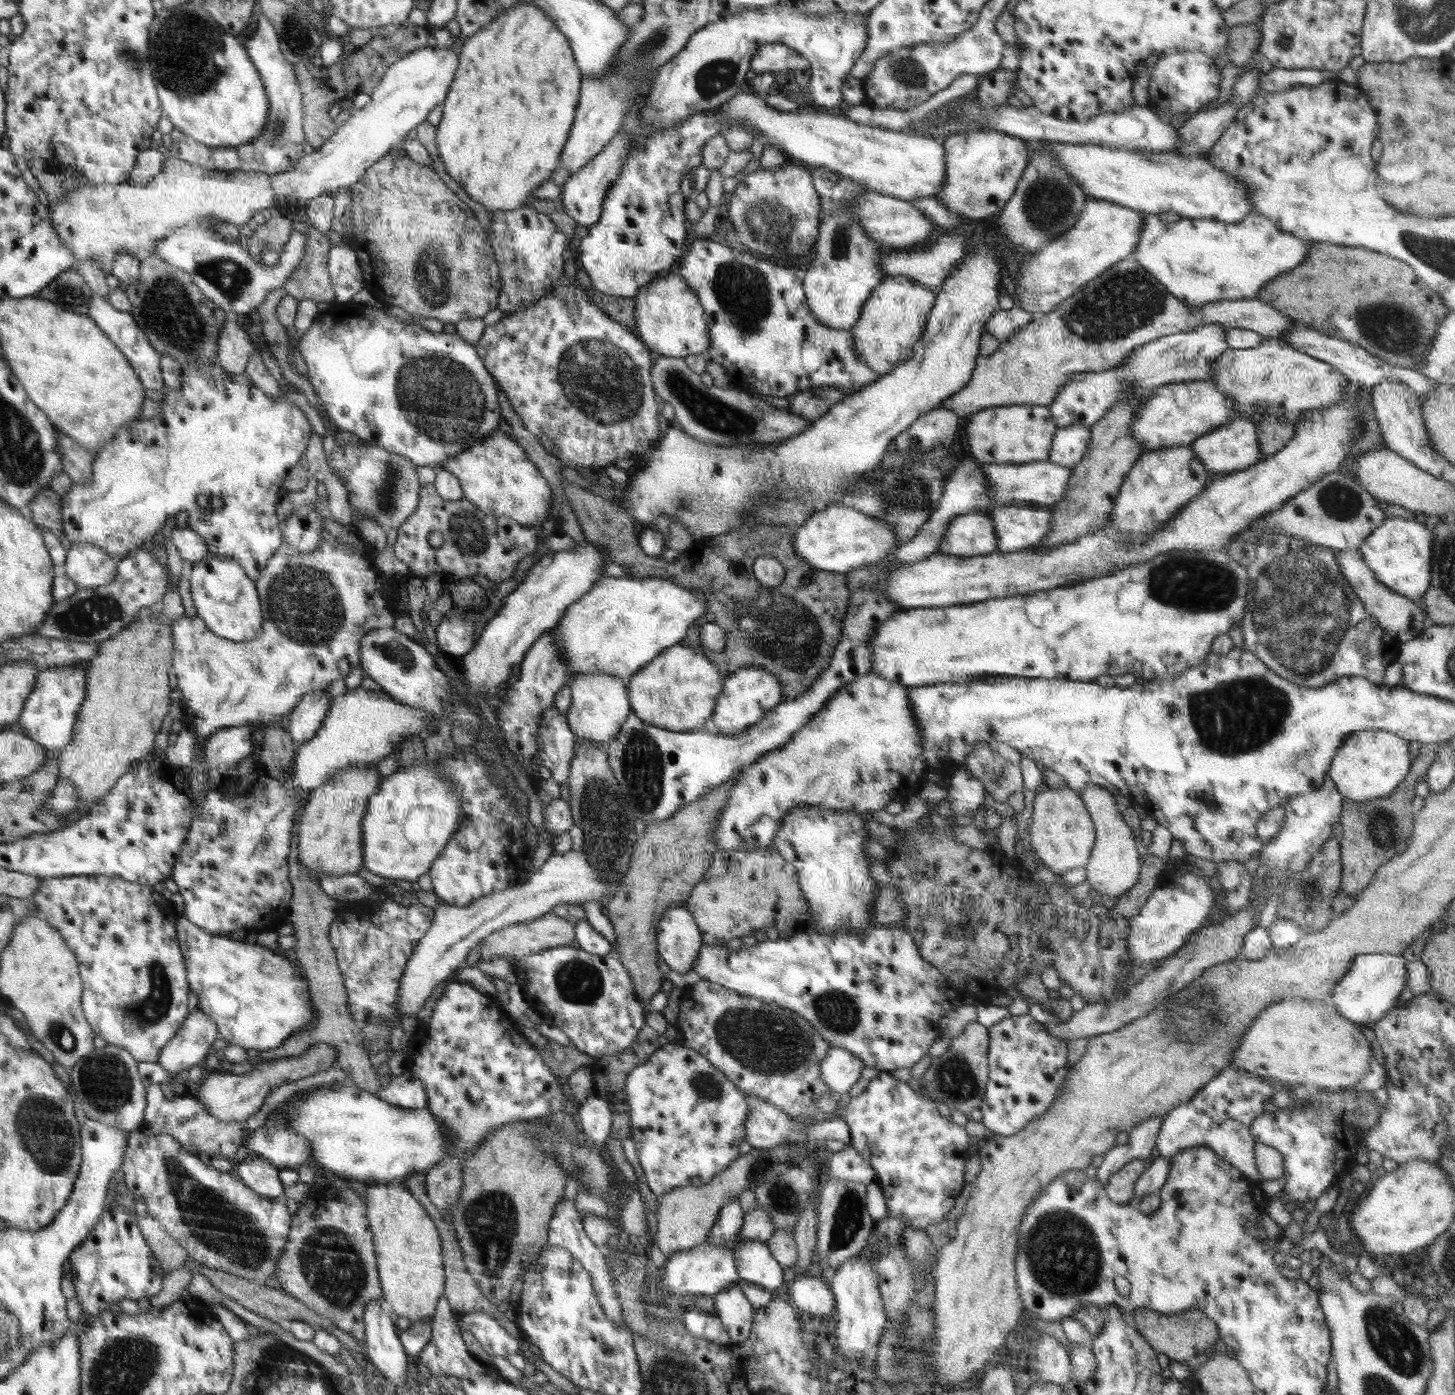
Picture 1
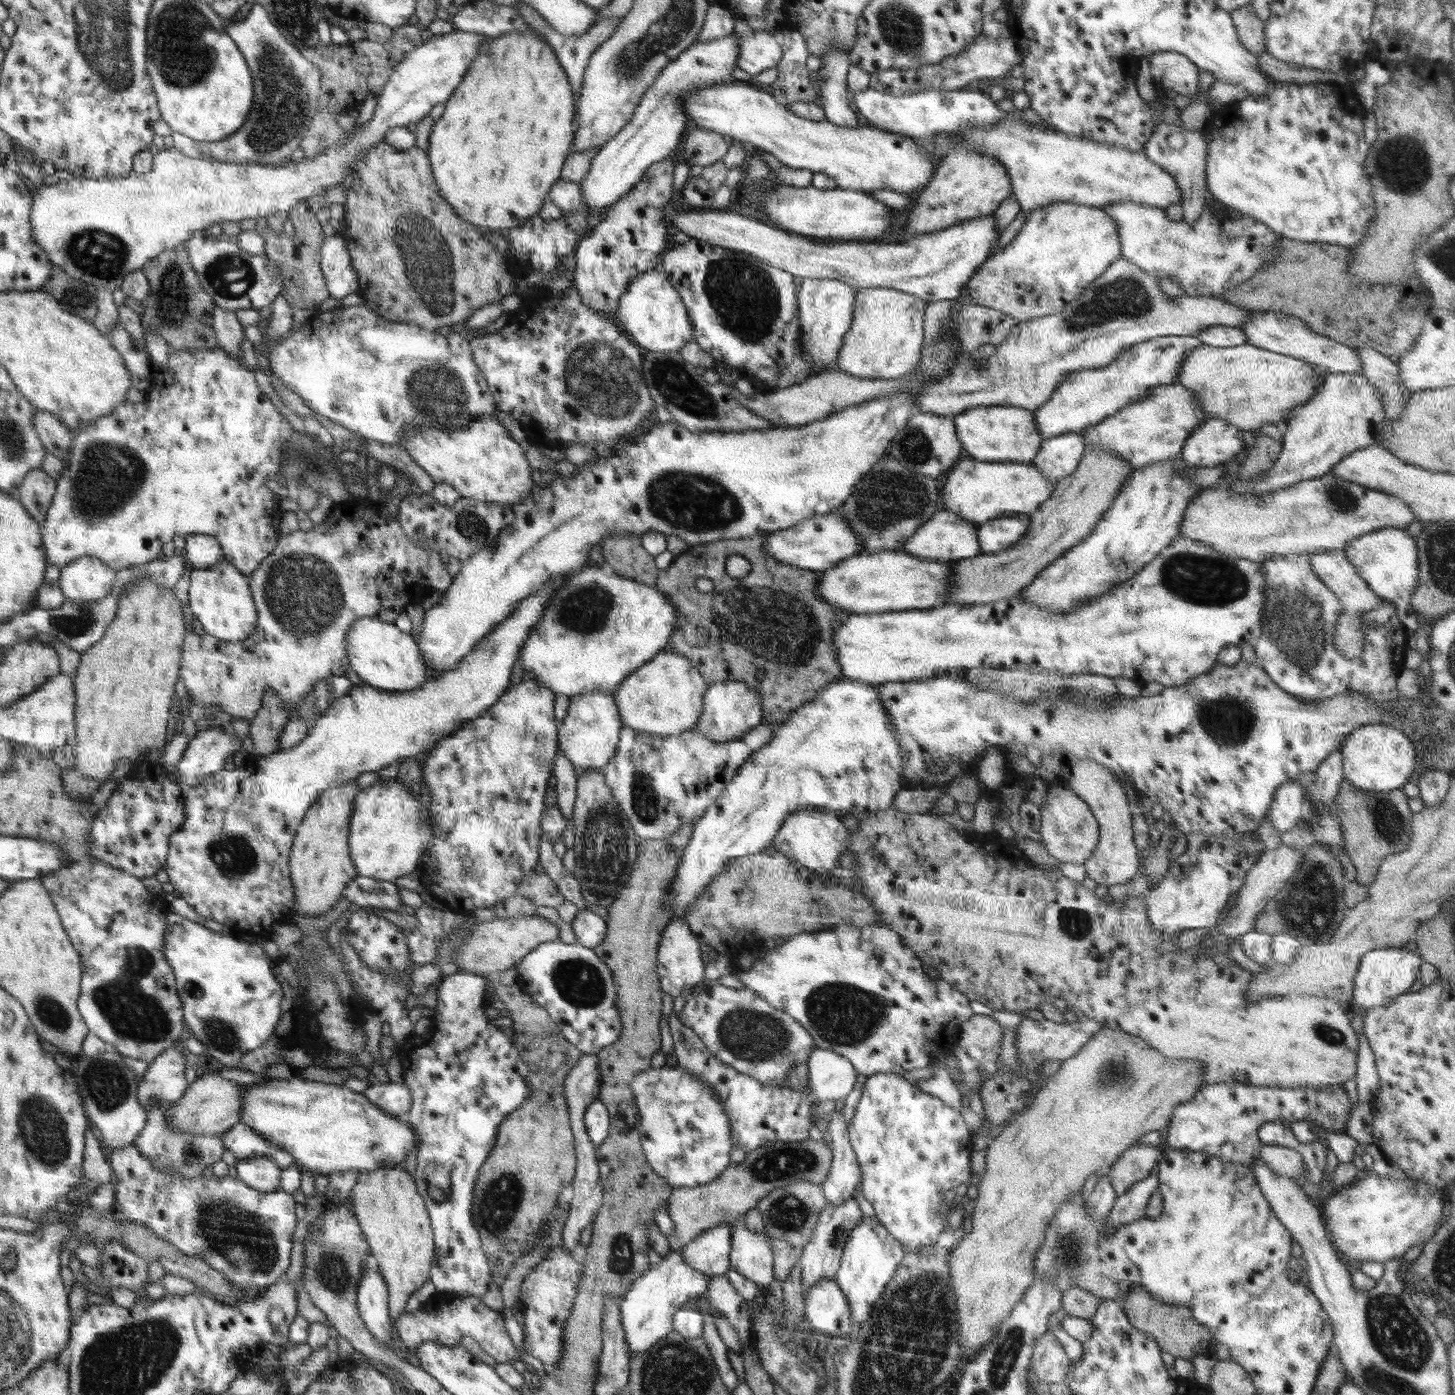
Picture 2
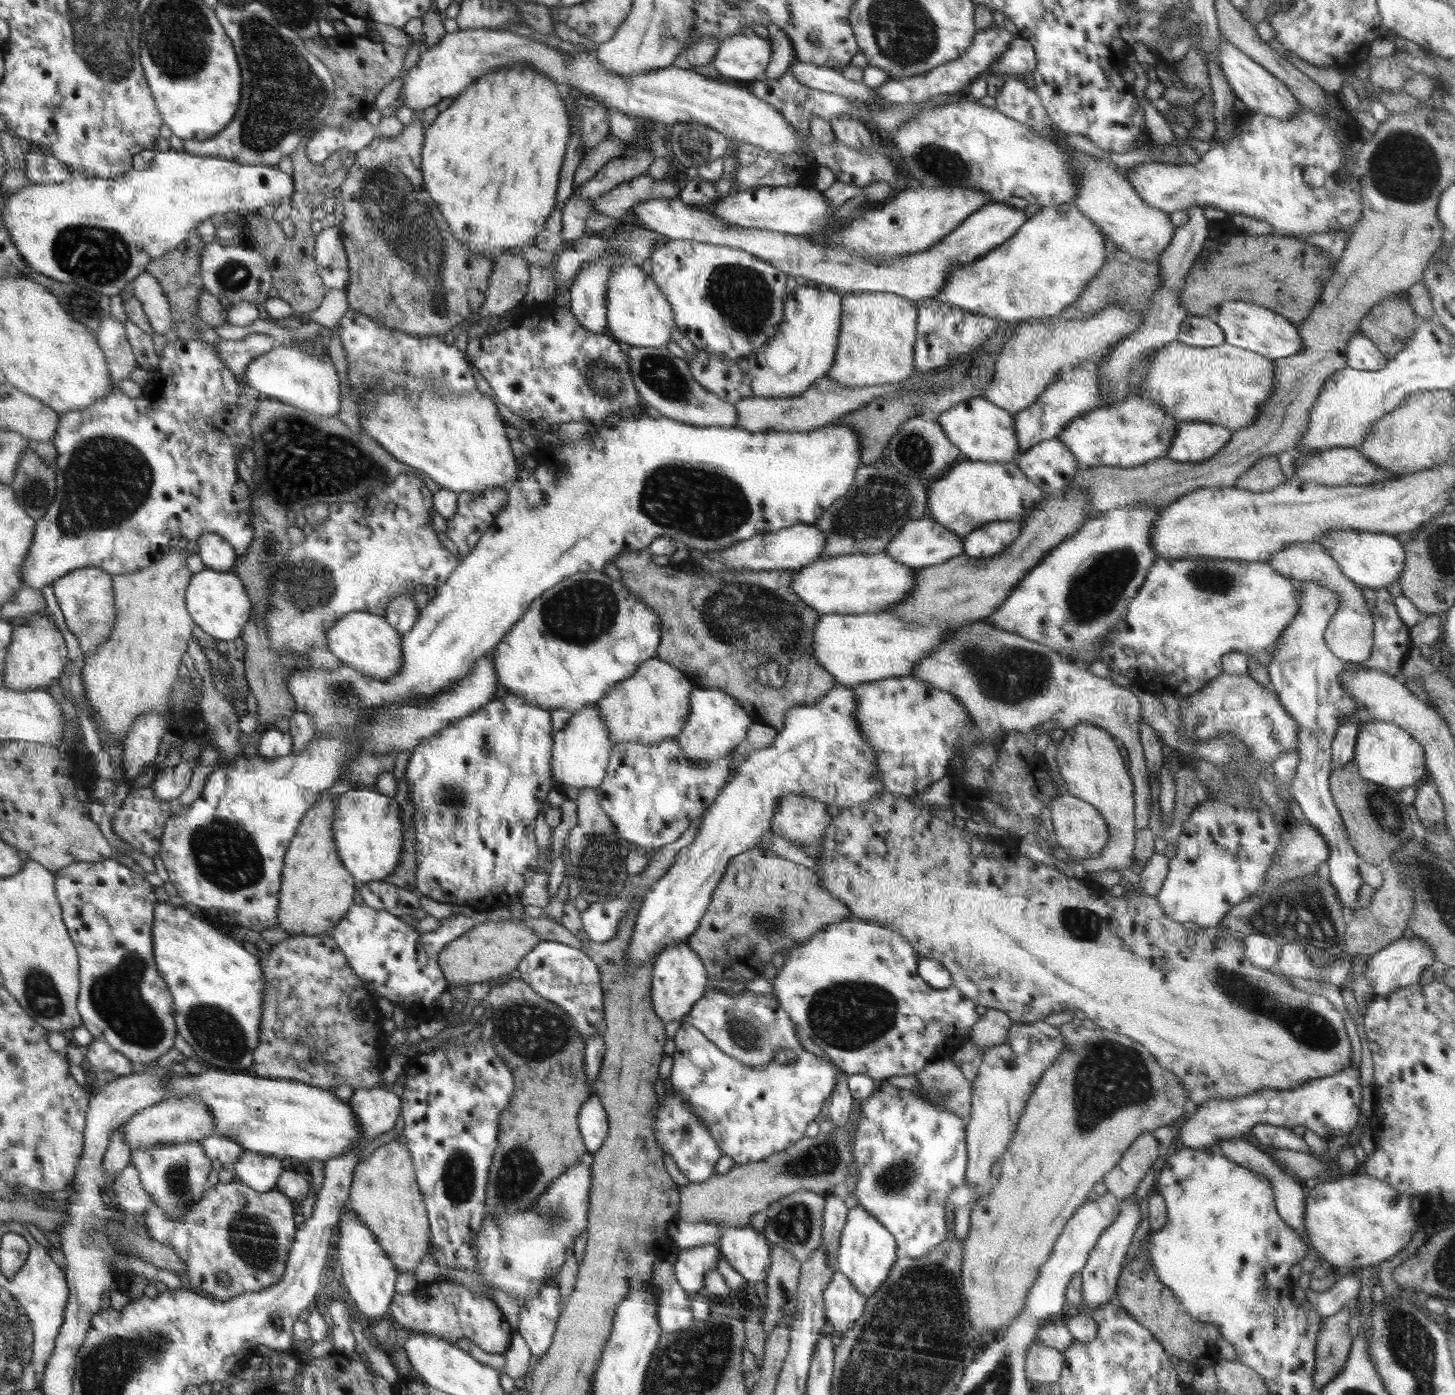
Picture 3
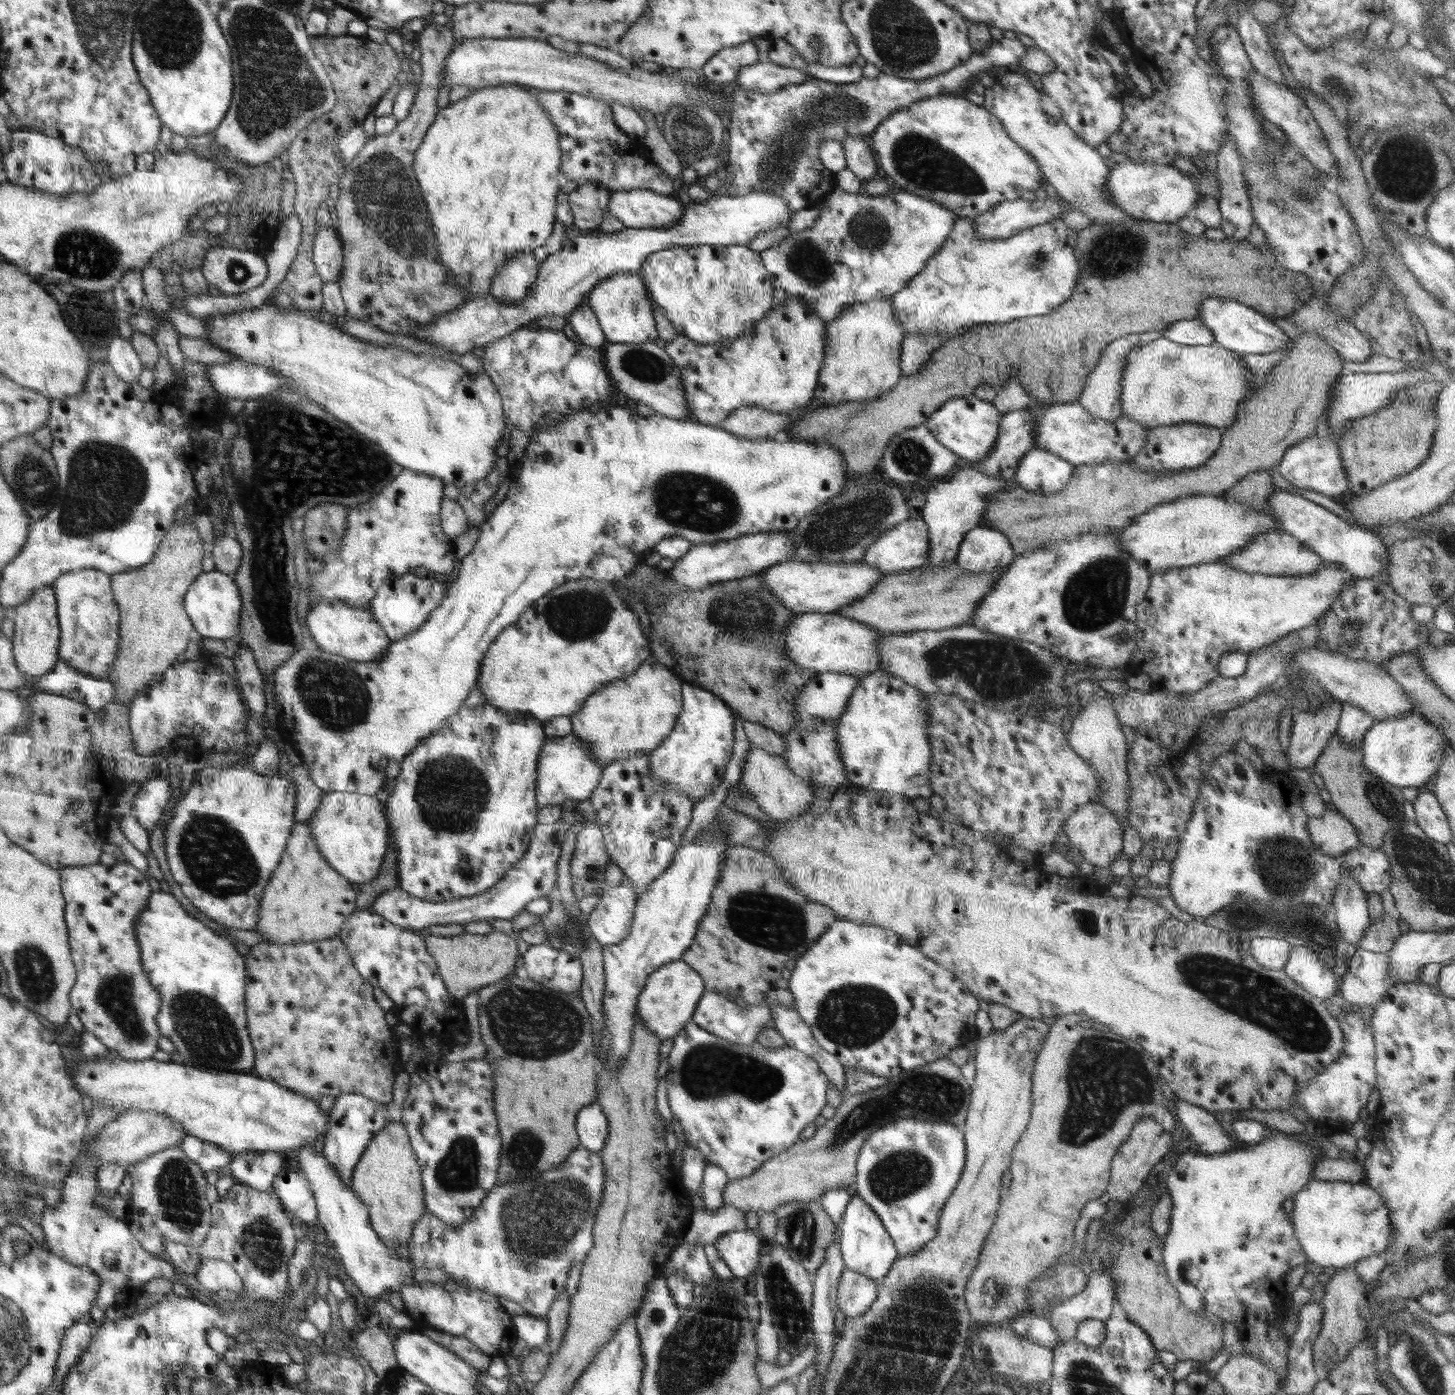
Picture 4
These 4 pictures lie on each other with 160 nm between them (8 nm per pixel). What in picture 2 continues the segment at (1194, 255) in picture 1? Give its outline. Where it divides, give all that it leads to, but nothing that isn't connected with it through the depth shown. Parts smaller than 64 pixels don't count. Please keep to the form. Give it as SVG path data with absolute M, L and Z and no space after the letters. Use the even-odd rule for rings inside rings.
M1129 200L1101 206L1117 226L1122 257L1158 279L1168 277L1177 282L1188 296L1210 297L1248 280L1264 265L1276 258L1276 241L1280 236L1266 223L1242 215L1235 220L1216 219L1206 209L1194 223L1170 220L1165 209Z

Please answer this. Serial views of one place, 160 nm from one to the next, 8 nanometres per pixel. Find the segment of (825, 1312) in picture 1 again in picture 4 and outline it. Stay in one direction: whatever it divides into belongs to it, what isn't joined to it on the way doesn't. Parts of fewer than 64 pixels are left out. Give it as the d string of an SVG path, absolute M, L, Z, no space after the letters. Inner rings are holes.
M845 1269L837 1284L839 1312L847 1317L863 1315L876 1300L879 1285L874 1279Z

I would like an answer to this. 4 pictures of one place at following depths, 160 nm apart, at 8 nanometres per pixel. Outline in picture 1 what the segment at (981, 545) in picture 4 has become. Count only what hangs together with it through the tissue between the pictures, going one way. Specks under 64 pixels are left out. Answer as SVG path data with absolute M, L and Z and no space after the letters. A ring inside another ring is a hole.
M1049 506L994 507L990 512L997 538L996 551L1014 552L1038 544L1049 531Z

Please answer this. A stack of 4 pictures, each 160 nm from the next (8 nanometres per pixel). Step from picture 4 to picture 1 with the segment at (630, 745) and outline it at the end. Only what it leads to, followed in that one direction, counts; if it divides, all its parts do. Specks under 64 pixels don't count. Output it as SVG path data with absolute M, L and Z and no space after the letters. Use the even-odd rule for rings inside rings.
M680 643L675 644L630 679L628 691L631 712L640 720L666 731L684 732L704 729L709 726L708 719L713 713L724 679L726 678L720 676L718 667L710 663L710 658L706 657L702 650Z

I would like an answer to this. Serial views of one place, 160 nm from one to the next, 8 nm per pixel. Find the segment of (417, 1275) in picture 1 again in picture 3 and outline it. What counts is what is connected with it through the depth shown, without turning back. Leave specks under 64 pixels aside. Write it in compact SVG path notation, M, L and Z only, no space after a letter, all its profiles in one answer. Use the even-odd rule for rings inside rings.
M398 1140L376 1148L353 1172L348 1206L364 1224L374 1232L378 1243L402 1274L414 1274L422 1257L430 1251L432 1226L424 1196L417 1184L413 1158Z

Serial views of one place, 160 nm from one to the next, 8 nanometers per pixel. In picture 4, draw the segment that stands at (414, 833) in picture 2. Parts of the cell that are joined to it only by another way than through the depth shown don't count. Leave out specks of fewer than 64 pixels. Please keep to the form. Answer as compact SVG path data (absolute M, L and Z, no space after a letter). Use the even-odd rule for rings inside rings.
M325 792L318 808L307 819L310 832L314 832L313 839L318 840L317 848L322 848L321 855L326 856L329 865L346 880L362 884L378 876L390 843L386 809L385 802L378 802L372 796L355 792Z

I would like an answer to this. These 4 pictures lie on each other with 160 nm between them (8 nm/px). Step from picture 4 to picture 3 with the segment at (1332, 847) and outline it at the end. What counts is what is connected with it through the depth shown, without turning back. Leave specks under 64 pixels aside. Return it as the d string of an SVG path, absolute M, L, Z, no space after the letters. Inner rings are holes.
M1300 822L1292 831L1285 831L1281 835L1281 843L1279 851L1275 854L1275 860L1271 864L1268 873L1266 873L1265 886L1263 890L1277 887L1280 883L1284 883L1296 877L1304 877L1316 873L1319 868L1324 868L1330 856L1330 848L1328 848L1326 839L1323 839L1316 828L1311 827L1308 822Z

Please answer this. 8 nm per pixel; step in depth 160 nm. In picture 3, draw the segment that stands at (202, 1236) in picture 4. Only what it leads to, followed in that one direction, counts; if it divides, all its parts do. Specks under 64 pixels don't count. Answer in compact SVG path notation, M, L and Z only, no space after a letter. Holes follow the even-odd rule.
M198 1141L187 1144L156 1144L148 1149L132 1149L131 1163L140 1172L141 1185L166 1210L170 1221L182 1221L193 1202L201 1200L206 1178L212 1170L210 1158Z

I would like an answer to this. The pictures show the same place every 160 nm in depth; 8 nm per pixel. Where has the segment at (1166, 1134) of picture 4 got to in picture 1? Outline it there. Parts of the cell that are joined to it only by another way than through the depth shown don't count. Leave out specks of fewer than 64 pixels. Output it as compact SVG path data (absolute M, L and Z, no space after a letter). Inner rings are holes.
M1133 1158L1116 1174L1113 1174L1105 1186L1108 1198L1115 1203L1128 1203L1134 1192L1135 1182L1147 1169L1149 1160Z

